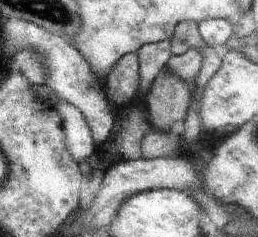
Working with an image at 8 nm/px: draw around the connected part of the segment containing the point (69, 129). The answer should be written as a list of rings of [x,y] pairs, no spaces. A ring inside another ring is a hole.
[[[67,101],[58,102],[54,107],[59,116],[61,116],[67,152],[78,163],[83,162],[83,160],[92,159],[96,146],[91,127],[87,124],[83,113],[79,108],[71,106]]]

